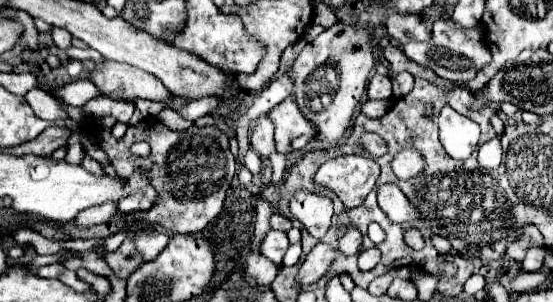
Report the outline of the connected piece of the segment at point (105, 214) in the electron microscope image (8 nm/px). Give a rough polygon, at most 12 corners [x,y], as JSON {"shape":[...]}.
{"shape":[[114,201],[88,207],[76,215],[74,227],[108,223],[116,215]]}

